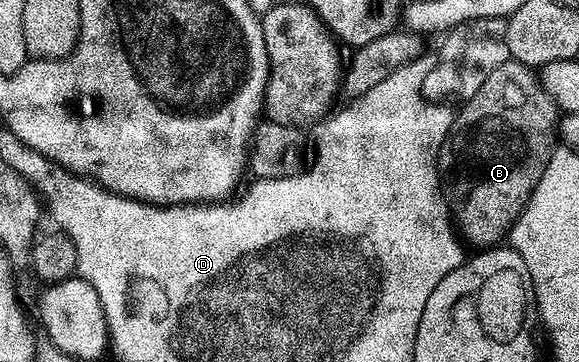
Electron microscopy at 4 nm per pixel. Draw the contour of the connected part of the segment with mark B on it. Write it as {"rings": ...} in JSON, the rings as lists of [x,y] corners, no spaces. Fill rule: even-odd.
{"rings":[[[512,59],[498,67],[460,109],[453,122],[453,132],[439,158],[443,185],[460,232],[469,236],[471,244],[477,245],[473,247],[493,247],[506,240],[517,216],[531,199],[535,183],[539,183],[543,175],[543,167],[547,167],[551,159],[559,141],[559,110],[541,85],[538,74],[530,66]]]}

